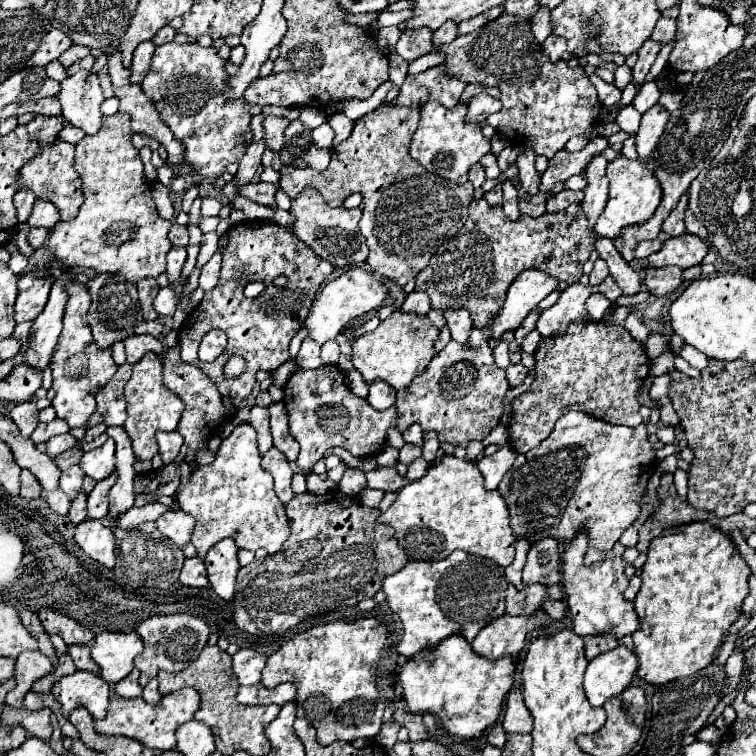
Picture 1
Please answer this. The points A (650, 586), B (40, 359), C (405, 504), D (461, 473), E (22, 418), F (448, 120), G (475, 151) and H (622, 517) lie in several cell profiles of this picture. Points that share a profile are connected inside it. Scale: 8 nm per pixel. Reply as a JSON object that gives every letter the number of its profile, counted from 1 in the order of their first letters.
{"A":1,"B":2,"C":3,"D":3,"E":4,"F":5,"G":5,"H":6}

